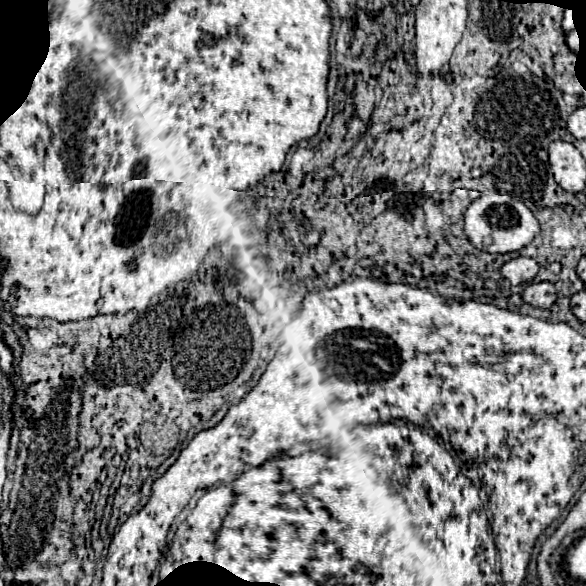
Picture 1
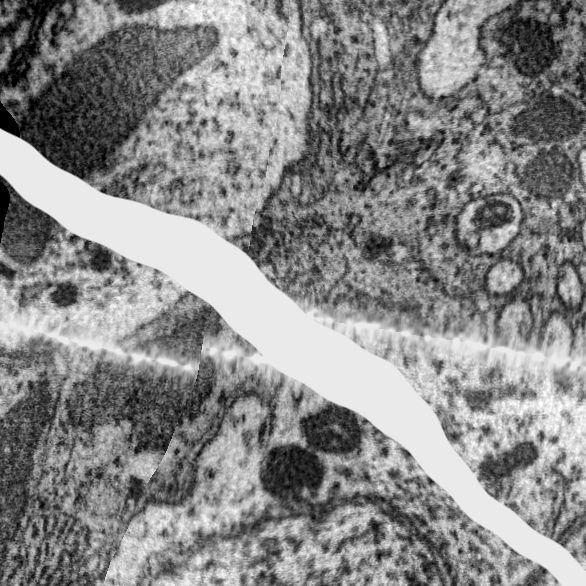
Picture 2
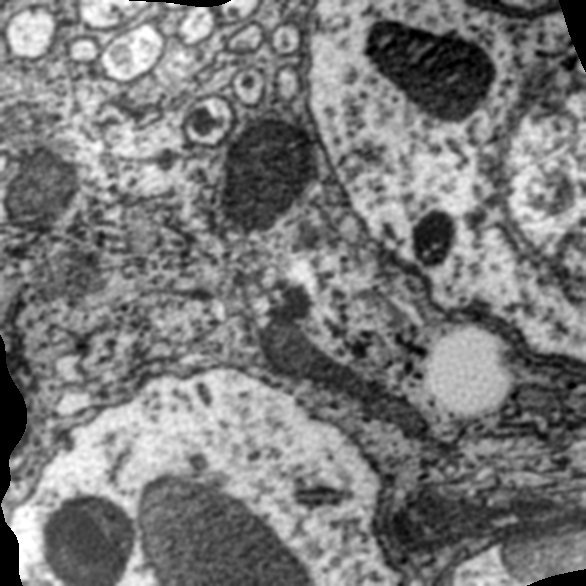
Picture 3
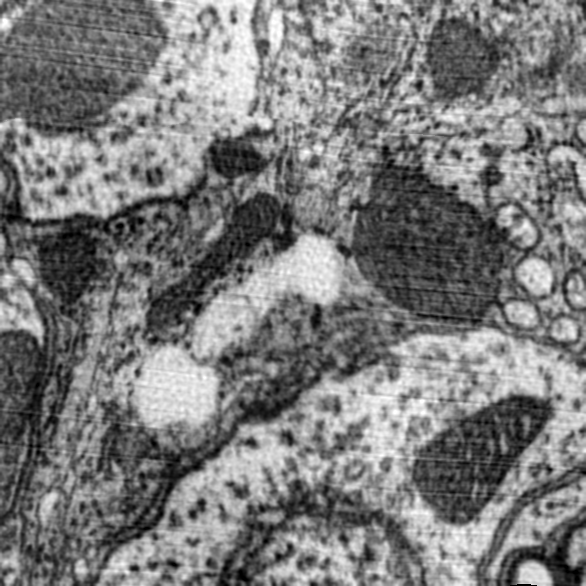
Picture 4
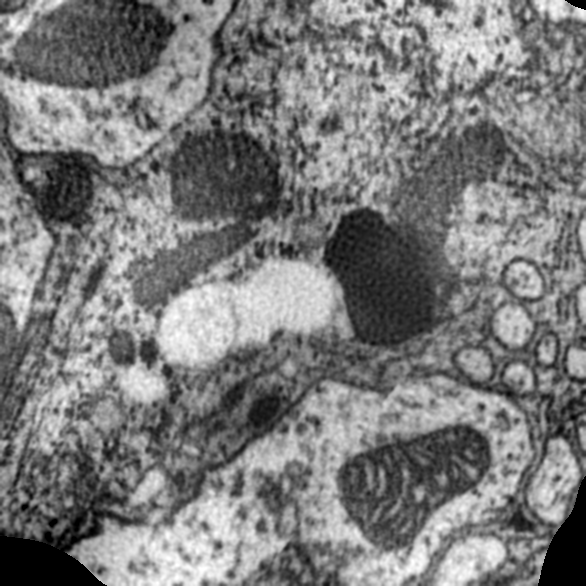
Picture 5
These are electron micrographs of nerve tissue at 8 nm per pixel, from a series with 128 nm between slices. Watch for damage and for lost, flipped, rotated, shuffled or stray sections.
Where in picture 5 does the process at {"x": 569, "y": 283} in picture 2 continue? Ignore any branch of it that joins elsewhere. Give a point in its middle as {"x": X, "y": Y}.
{"x": 547, "y": 351}

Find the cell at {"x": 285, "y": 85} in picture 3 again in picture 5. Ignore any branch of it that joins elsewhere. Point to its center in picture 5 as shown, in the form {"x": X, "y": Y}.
{"x": 476, "y": 364}

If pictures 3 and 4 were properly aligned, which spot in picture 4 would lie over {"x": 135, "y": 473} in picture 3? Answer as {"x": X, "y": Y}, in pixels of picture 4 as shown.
{"x": 192, "y": 5}

